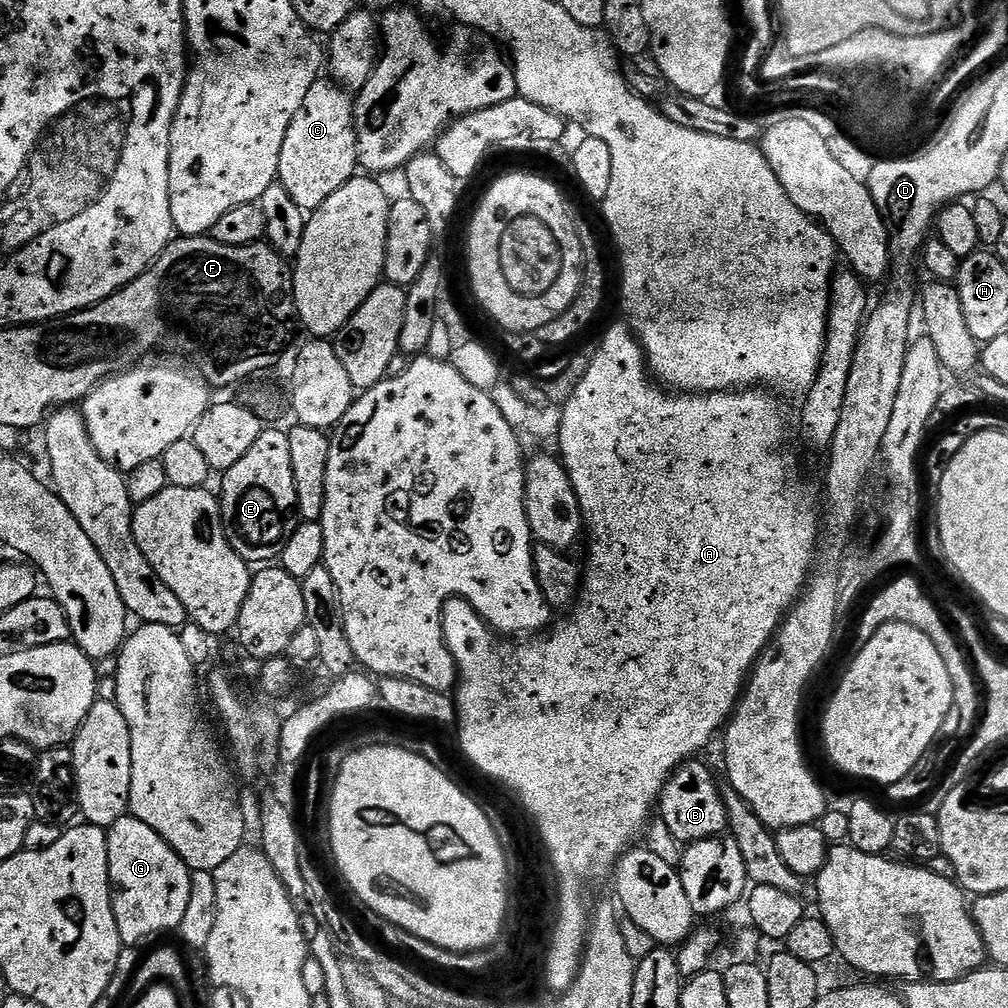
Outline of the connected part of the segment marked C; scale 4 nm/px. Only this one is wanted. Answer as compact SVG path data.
M324 78L317 79L314 86L306 94L298 114L294 114L294 122L290 130L286 130L286 142L282 142L282 154L278 162L280 171L278 182L286 186L286 194L298 202L298 206L304 209L305 213L311 214L334 194L346 182L350 182L358 172L358 161L356 158L356 105L353 97L339 83L327 84Z

